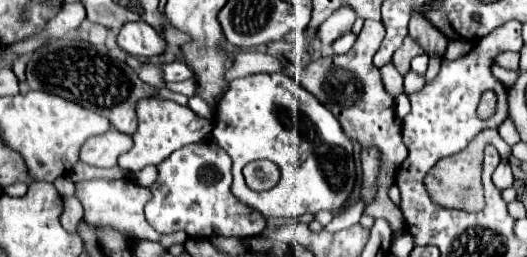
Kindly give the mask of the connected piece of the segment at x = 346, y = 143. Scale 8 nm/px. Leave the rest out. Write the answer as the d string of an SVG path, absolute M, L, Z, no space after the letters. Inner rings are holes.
M259 73L259 75L233 79L229 83L227 93L219 101L213 137L233 159L231 193L243 205L261 213L265 219L271 219L271 217L297 219L305 213L315 215L319 211L329 211L335 215L349 201L349 195L355 187L357 173L355 173L355 161L353 161L353 141L343 133L339 121L327 107L323 107L307 89L303 89L299 81L283 73L273 73L273 75ZM253 159L275 161L275 165L281 169L281 181L277 183L277 187L257 193L245 185L241 169Z

